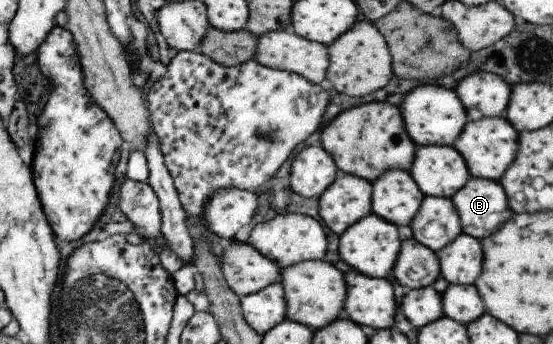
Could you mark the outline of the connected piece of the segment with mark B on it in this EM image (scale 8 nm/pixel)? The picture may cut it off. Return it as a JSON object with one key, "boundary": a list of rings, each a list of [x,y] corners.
{"boundary":[[[470,176],[464,186],[459,188],[449,199],[459,216],[461,232],[478,240],[496,232],[496,228],[500,228],[500,224],[506,218],[510,218],[506,195],[498,181]]]}

